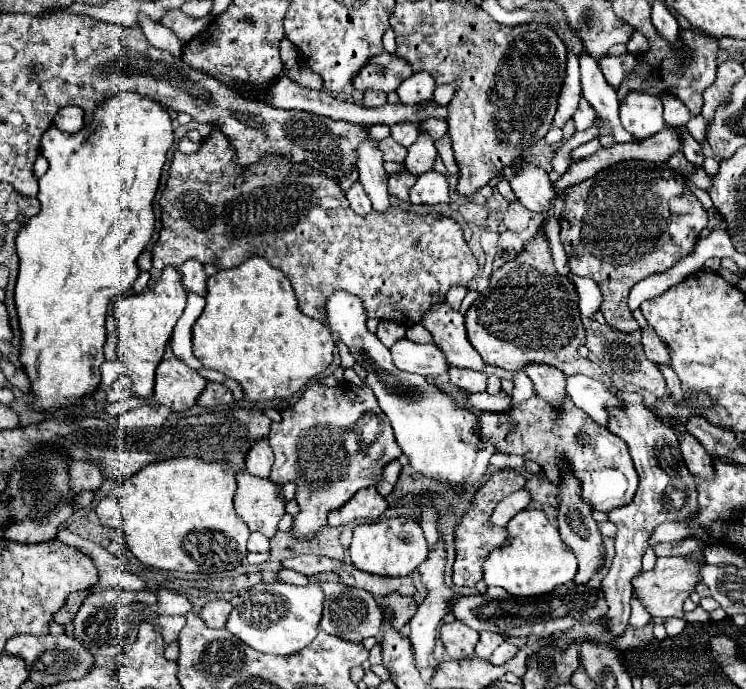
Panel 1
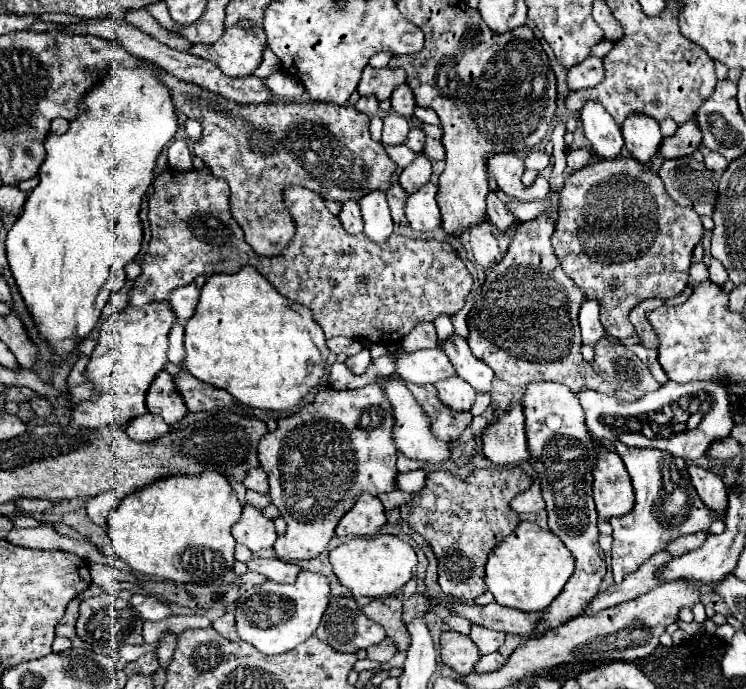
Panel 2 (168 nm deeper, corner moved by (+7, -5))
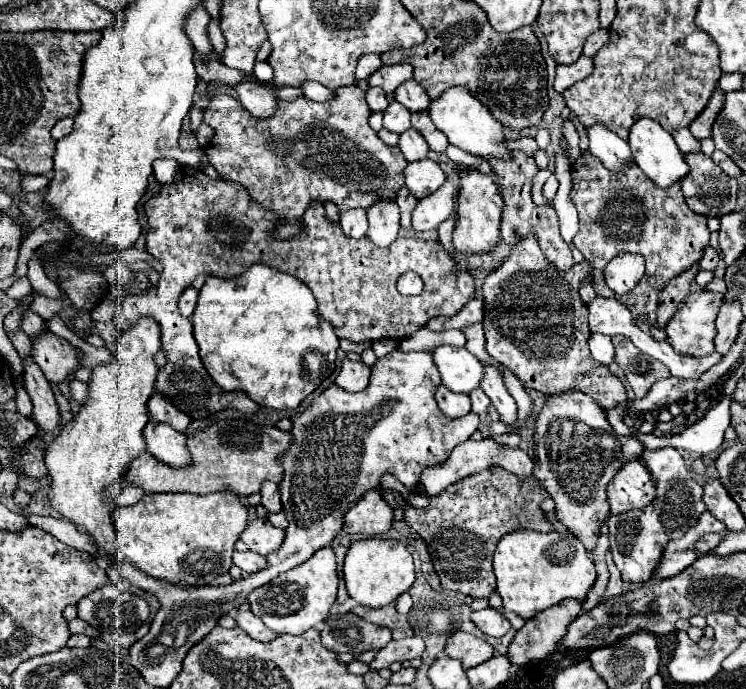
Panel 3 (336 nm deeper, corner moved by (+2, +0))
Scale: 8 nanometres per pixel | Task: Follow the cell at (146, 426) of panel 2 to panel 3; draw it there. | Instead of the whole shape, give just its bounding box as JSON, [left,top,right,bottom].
[145,421,191,467]

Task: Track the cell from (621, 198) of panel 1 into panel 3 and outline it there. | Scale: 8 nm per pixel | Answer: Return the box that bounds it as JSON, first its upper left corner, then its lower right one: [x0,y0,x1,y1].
[571,151,709,319]

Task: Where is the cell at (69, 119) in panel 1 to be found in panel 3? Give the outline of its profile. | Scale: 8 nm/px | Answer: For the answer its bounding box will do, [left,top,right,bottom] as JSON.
[51,117,73,141]

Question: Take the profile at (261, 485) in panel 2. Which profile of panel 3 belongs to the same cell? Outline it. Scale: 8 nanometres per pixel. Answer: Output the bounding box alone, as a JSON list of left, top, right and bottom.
[261,483,281,513]

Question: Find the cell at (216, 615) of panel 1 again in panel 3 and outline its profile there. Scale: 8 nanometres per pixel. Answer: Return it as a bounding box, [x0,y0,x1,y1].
[235,611,277,641]

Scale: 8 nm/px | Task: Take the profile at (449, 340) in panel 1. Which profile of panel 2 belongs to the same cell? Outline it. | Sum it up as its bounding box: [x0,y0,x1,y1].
[440,334,494,392]

